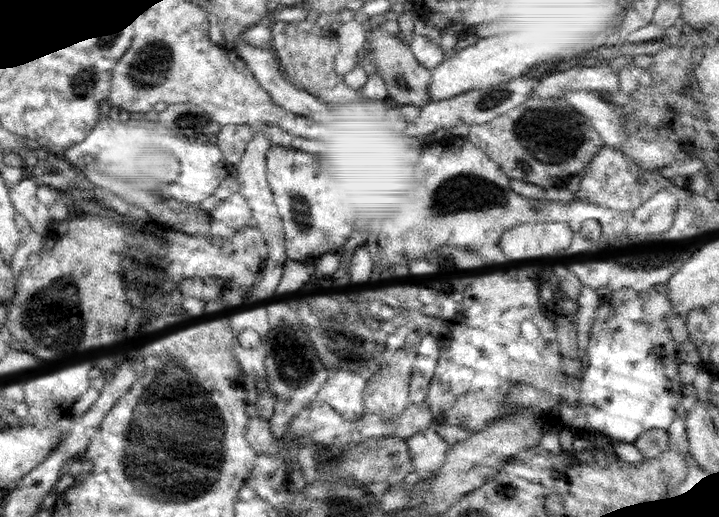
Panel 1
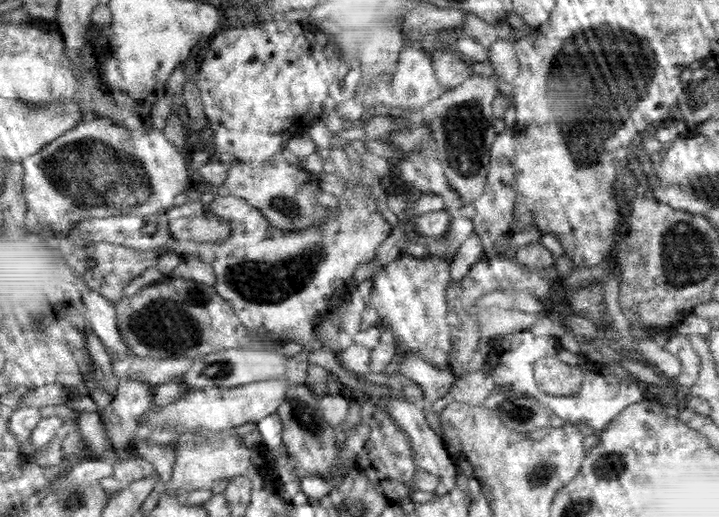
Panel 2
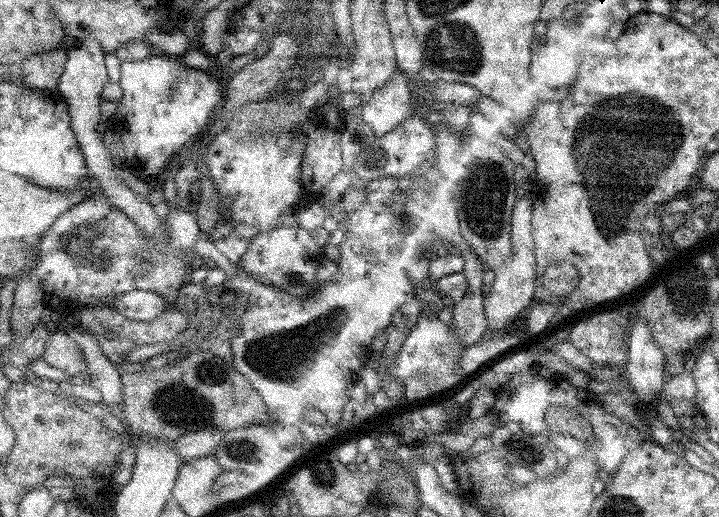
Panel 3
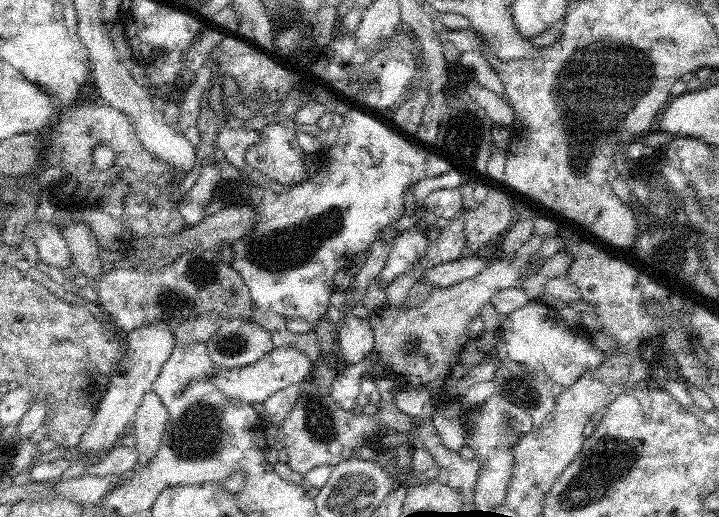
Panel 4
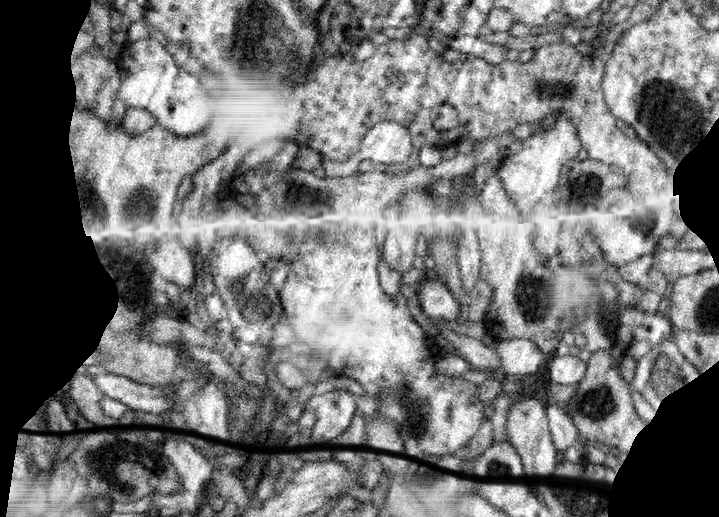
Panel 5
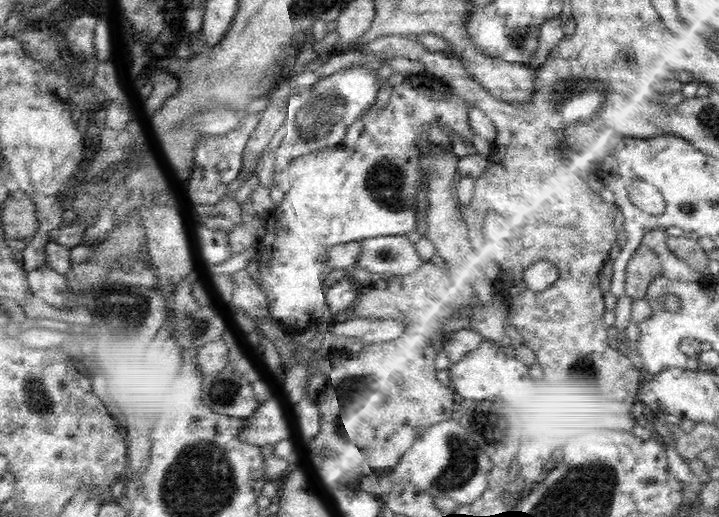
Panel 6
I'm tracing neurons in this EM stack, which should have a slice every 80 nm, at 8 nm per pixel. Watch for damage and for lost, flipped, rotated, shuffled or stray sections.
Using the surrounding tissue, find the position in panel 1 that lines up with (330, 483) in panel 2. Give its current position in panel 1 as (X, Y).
(358, 14)

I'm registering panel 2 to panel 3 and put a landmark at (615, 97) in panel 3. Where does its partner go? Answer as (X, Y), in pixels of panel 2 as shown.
(591, 31)

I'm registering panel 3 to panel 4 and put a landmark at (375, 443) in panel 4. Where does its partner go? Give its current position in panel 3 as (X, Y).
(379, 500)

